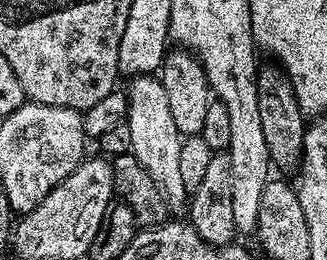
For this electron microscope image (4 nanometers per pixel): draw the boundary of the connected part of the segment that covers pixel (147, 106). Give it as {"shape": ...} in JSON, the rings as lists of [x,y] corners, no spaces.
{"shape":[[[157,75],[135,76],[129,81],[130,93],[125,93],[128,110],[124,120],[132,134],[130,152],[148,170],[152,182],[156,182],[166,198],[166,204],[172,210],[185,209],[188,204],[188,190],[180,178],[180,146],[183,142],[176,130],[176,121],[172,118],[172,109],[168,107],[168,98],[164,95],[164,86]]]}

